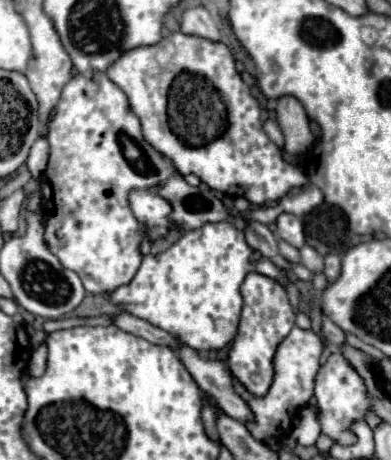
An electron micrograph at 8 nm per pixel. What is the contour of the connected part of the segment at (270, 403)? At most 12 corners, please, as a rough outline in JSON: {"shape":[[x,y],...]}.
{"shape":[[293,326],[277,346],[273,384],[247,402],[259,442],[283,440],[313,396],[323,338]]}

